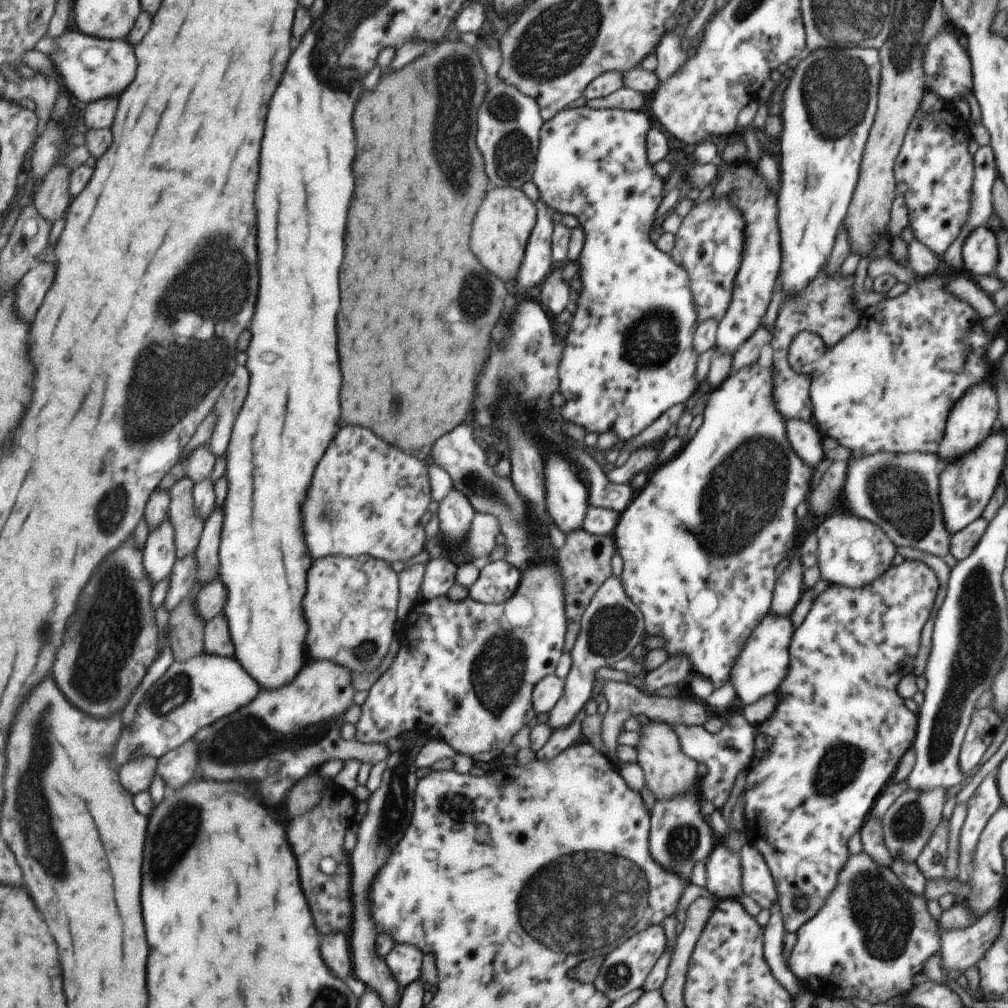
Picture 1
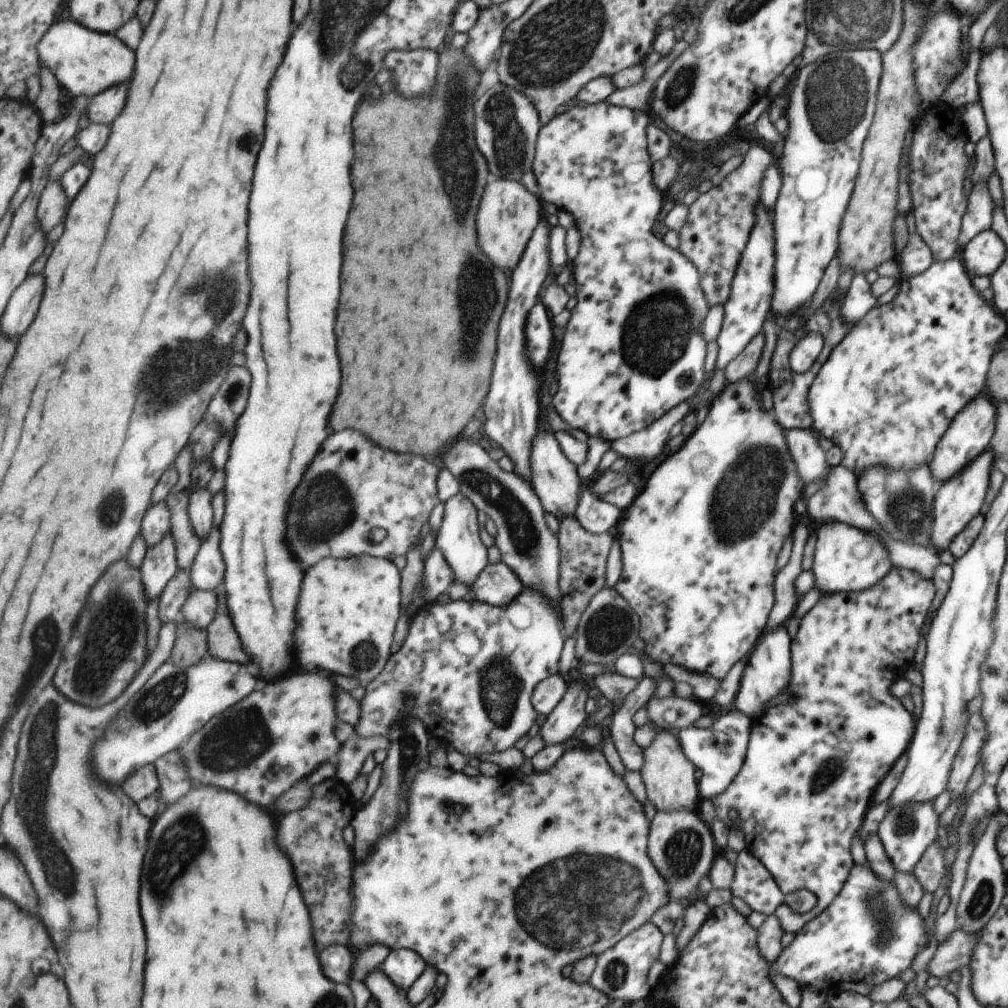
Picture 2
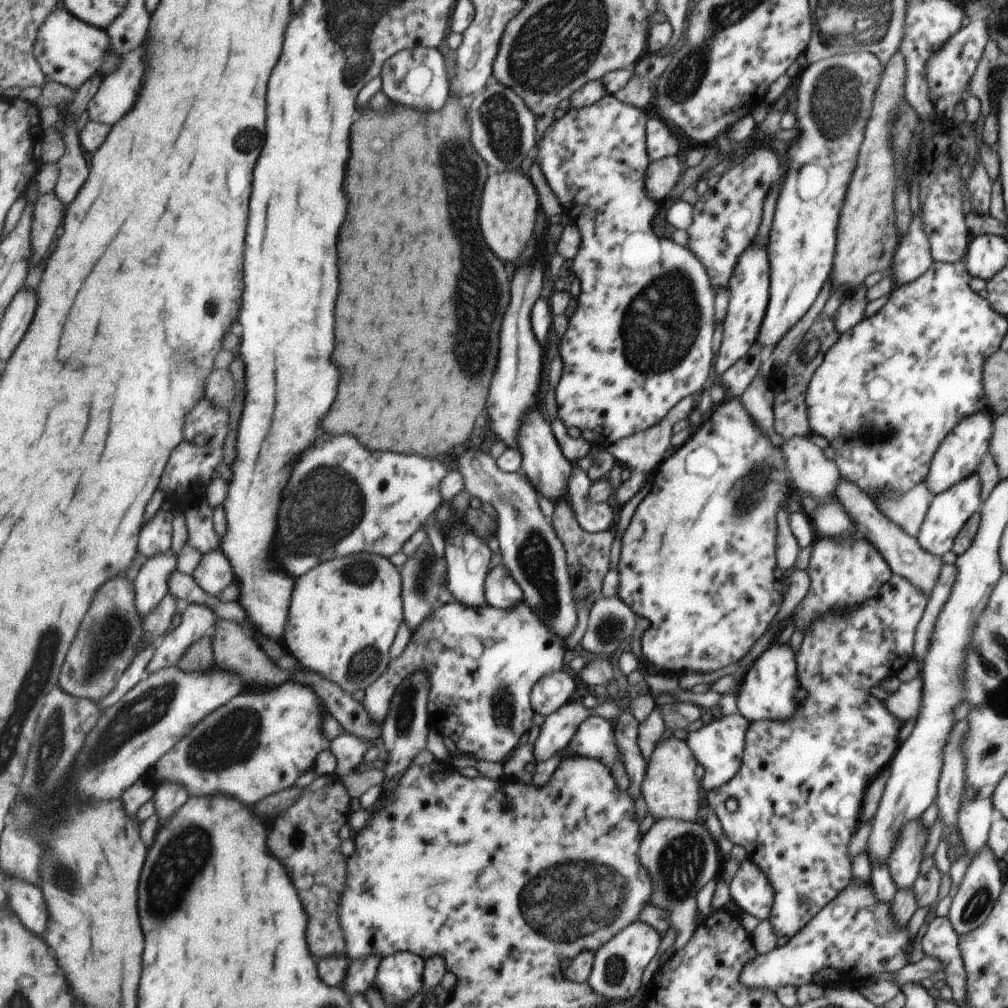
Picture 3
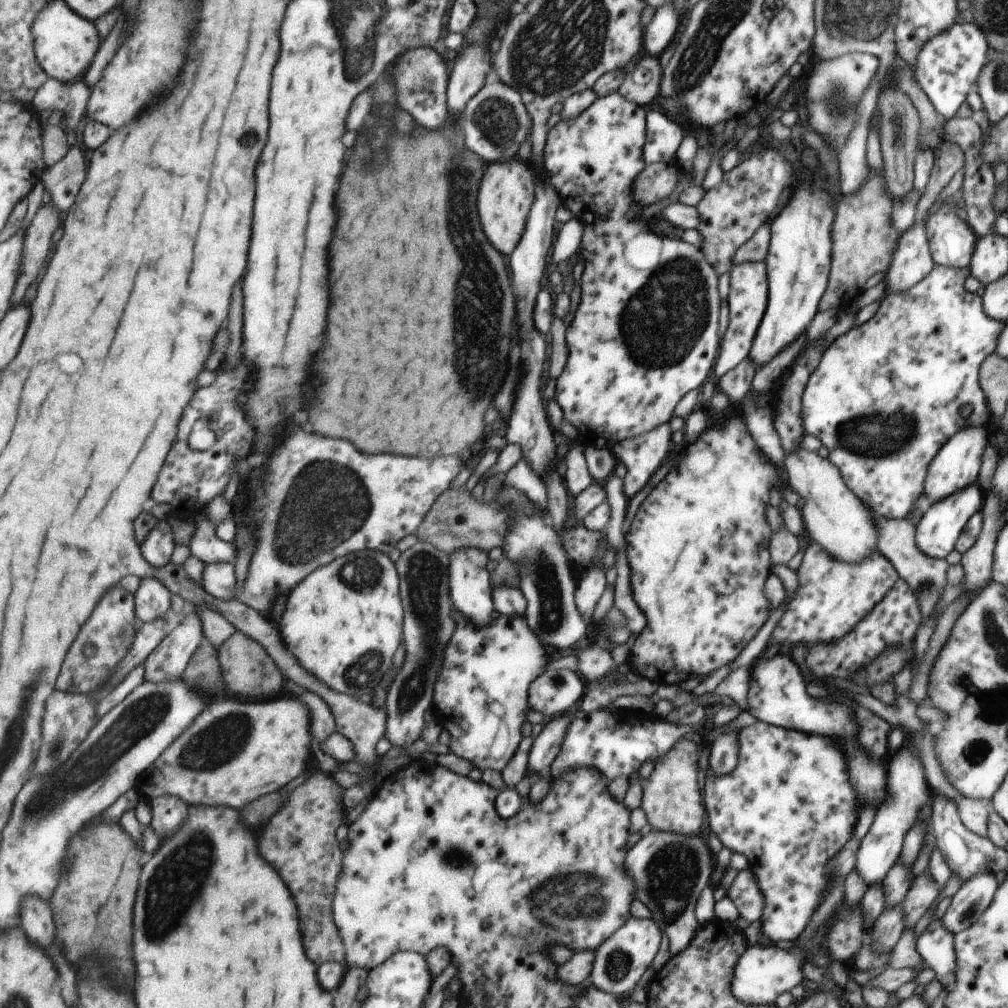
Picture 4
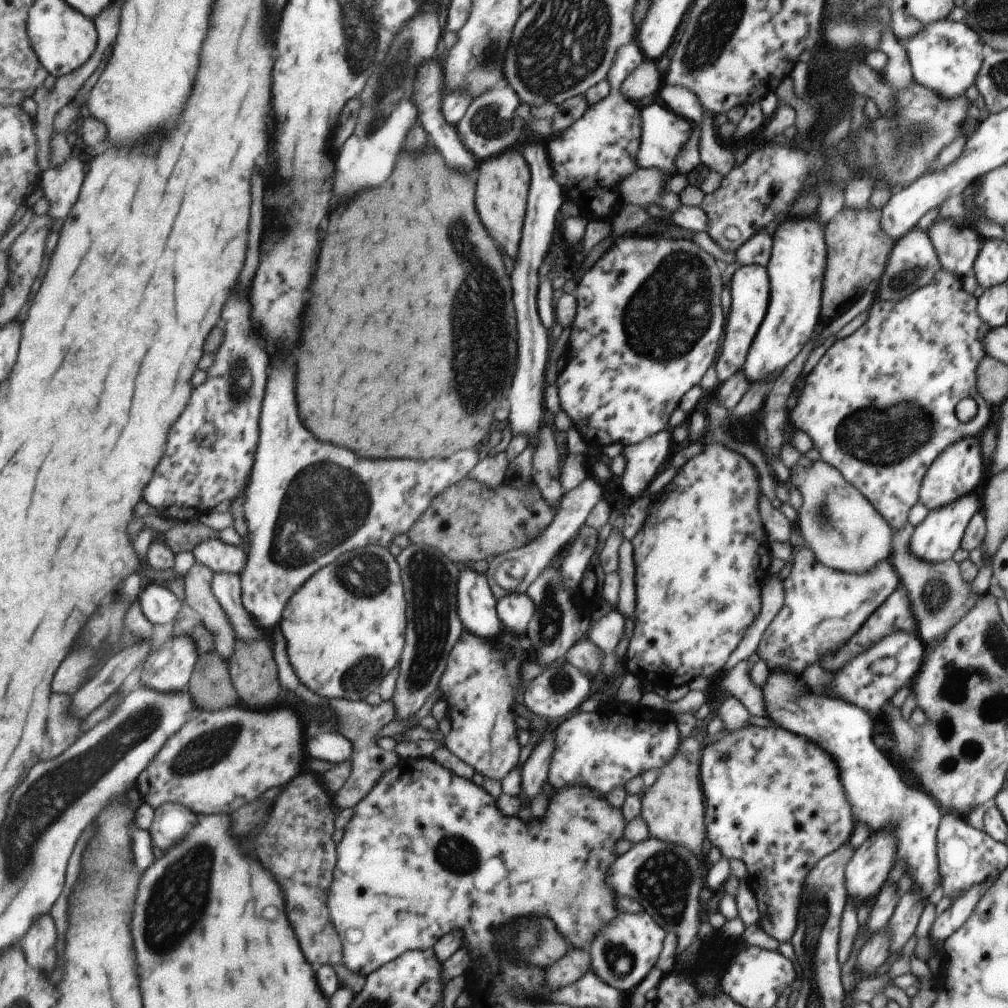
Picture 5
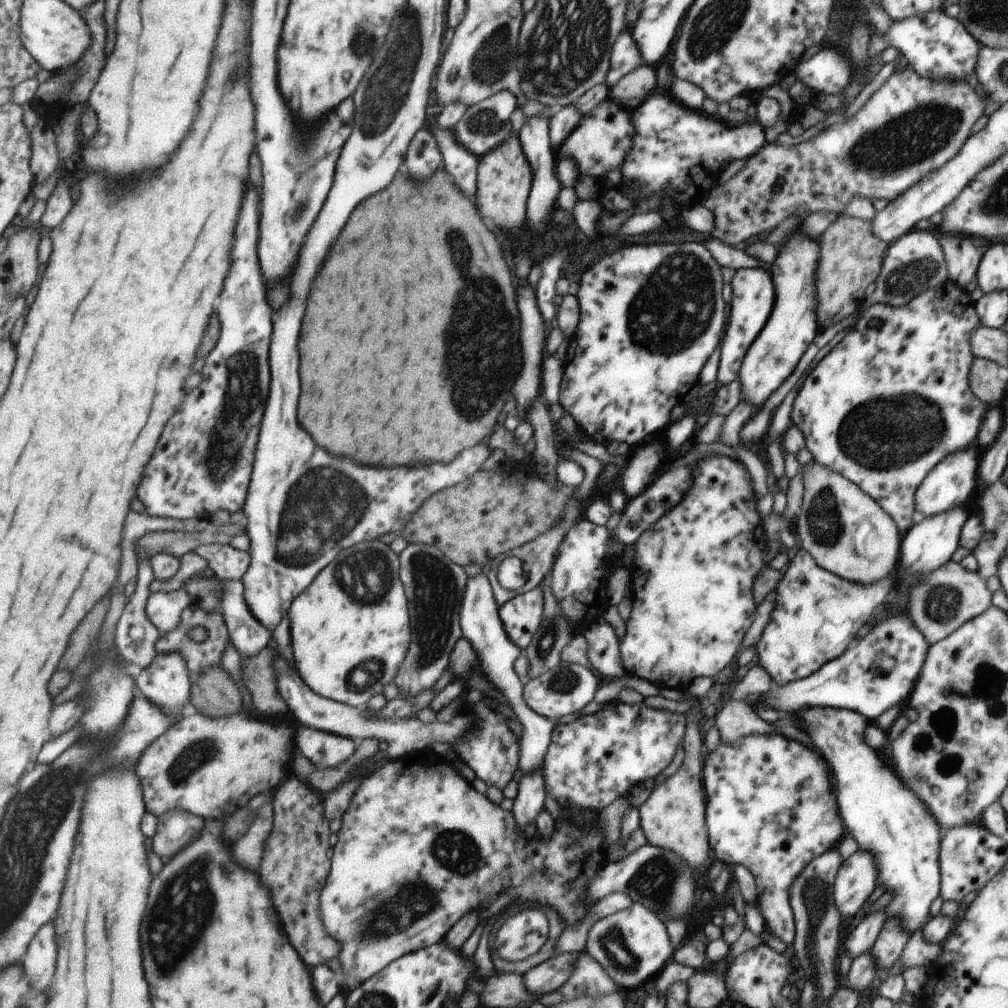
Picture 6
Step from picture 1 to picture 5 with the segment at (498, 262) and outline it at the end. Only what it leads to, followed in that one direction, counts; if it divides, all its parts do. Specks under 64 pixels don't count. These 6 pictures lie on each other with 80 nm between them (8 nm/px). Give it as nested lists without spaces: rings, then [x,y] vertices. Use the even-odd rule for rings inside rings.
[[[517,147],[513,150],[507,150],[507,152],[503,152],[503,154],[497,155],[496,157],[488,158],[486,161],[479,162],[476,172],[479,175],[479,184],[478,184],[479,192],[477,192],[477,208],[479,208],[479,214],[481,214],[481,220],[483,220],[483,224],[485,224],[485,228],[487,228],[487,230],[489,230],[489,232],[491,232],[491,236],[493,236],[493,238],[495,238],[495,240],[497,240],[497,242],[501,242],[501,246],[503,246],[503,248],[505,248],[505,250],[506,250],[506,255],[509,256],[509,258],[511,258],[512,260],[515,259],[515,262],[513,262],[513,263],[516,263],[516,258],[518,255],[517,252],[519,252],[519,242],[521,242],[521,232],[523,232],[523,222],[526,222],[525,212],[527,212],[528,203],[529,203],[529,200],[527,200],[527,198],[529,198],[529,196],[530,196],[530,188],[531,188],[531,183],[532,183],[532,172],[531,172],[530,164],[528,163],[526,156],[522,153],[522,151],[519,152],[519,147]]]

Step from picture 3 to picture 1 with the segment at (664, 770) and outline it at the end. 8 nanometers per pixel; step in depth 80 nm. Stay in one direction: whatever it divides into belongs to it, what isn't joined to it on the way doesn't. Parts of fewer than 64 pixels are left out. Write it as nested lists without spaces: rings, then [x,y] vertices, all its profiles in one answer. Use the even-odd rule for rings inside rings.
[[[665,722],[642,724],[639,732],[641,732],[641,738],[636,746],[636,762],[640,764],[643,772],[644,785],[653,794],[655,801],[667,800],[667,798],[671,800],[671,796],[677,796],[695,788],[697,764],[682,751],[677,734]]]

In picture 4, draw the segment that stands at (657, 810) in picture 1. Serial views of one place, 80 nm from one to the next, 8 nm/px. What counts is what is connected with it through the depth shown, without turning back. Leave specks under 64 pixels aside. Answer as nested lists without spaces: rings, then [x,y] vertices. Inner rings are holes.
[[[651,828],[626,852],[626,873],[635,879],[635,898],[649,909],[651,920],[667,933],[670,956],[685,951],[699,928],[695,920],[694,904],[701,889],[709,884],[713,872],[709,872],[712,853],[703,839],[705,836],[701,833],[697,836],[680,836],[679,833]]]

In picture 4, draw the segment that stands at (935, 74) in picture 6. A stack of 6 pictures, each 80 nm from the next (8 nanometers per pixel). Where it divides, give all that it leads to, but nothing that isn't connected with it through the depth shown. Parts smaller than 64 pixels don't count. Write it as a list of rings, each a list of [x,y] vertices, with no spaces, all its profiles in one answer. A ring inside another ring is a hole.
[[[975,23],[956,24],[930,38],[919,51],[918,62],[914,66],[916,83],[943,120],[955,117],[971,84],[978,78],[977,74],[985,62],[985,39],[982,29]]]

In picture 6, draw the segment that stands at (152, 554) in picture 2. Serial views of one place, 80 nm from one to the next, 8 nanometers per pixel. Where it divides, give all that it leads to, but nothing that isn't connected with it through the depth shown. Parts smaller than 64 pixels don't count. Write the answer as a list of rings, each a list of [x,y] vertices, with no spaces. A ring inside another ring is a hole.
[[[185,590],[158,591],[150,594],[146,604],[146,613],[158,629],[165,632],[180,627],[183,611],[193,602]]]

